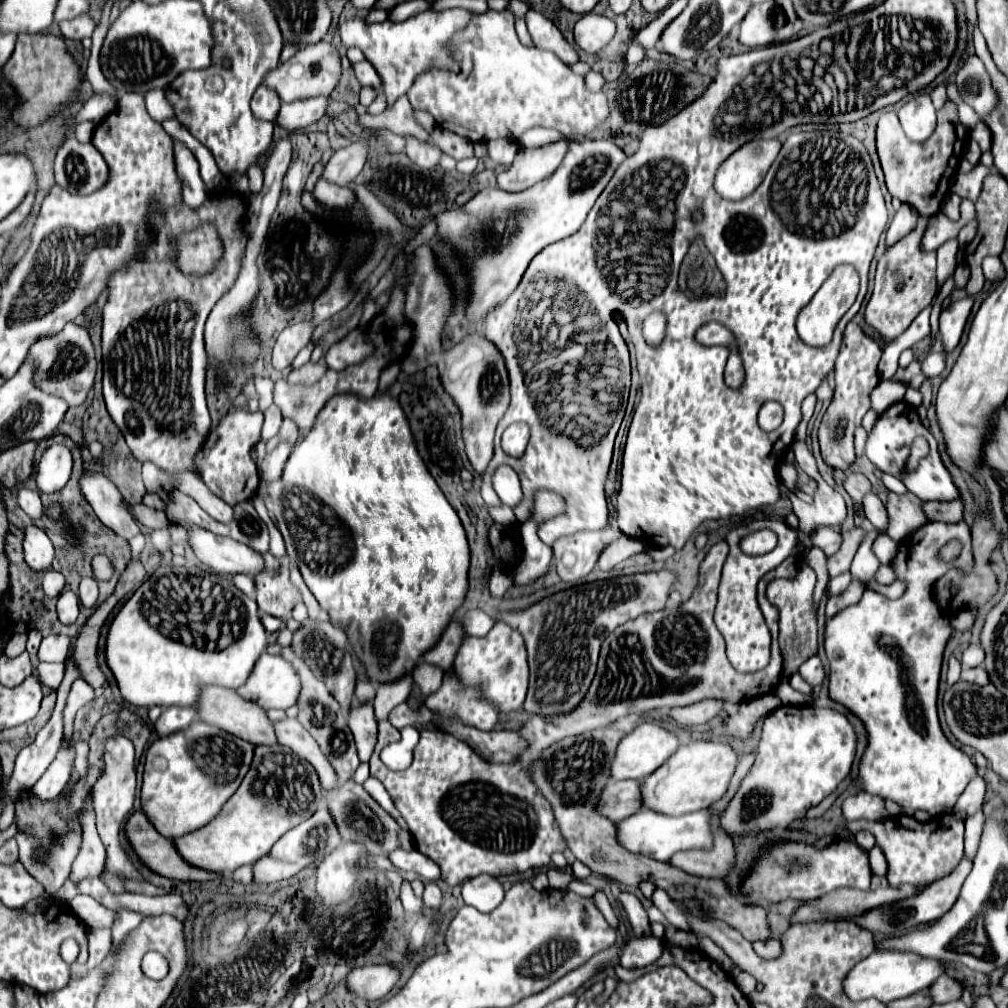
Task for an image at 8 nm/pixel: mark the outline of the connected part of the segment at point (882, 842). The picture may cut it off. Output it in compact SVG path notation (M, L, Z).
M954 813L934 817L928 823L920 823L914 817L904 817L904 815L888 817L884 821L868 821L868 819L846 821L846 825L838 827L834 831L834 835L840 835L842 829L846 829L848 833L868 831L876 837L876 843L888 861L886 879L888 879L890 887L898 887L904 883L916 885L916 887L930 885L930 883L946 877L948 873L952 873L956 869L956 865L960 863L962 851L964 851L964 821L954 817Z

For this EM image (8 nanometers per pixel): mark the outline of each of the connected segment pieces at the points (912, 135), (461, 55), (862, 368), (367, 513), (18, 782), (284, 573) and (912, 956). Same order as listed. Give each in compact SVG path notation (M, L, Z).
M918 93L898 109L900 125L910 141L926 141L936 127L936 109L928 95Z
M488 11L484 15L474 15L464 31L456 35L456 61L460 63L460 73L432 69L416 79L408 91L408 99L416 111L428 111L438 127L452 131L470 141L490 141L498 137L520 139L528 129L550 127L564 133L570 139L586 137L598 129L604 119L608 119L608 99L606 95L592 93L586 89L584 77L576 75L560 57L552 51L538 47L524 47L514 31L514 15L510 11Z
M850 321L846 331L844 331L840 355L836 359L834 399L832 399L832 403L830 403L830 407L822 419L822 425L818 429L822 457L830 467L848 469L848 465L856 457L854 455L854 429L862 423L862 417L870 409L868 395L880 381L880 375L878 375L880 357L882 357L882 347L872 337L868 337L856 321Z
M380 391L370 399L362 399L354 393L342 393L342 395L330 397L324 409L318 413L312 431L302 441L296 443L294 451L290 453L284 465L282 477L278 481L270 481L266 485L266 493L262 493L260 497L264 499L268 513L274 513L276 525L286 543L288 557L296 557L296 565L308 589L312 591L320 607L328 611L332 623L342 627L348 633L348 641L354 647L356 657L362 661L368 677L376 679L378 683L384 683L384 681L394 681L402 677L404 673L412 671L418 665L424 649L428 649L432 643L440 639L444 627L450 623L454 611L462 605L466 597L470 551L468 551L464 527L456 511L446 501L444 493L440 493L440 487L436 485L434 477L428 473L428 467L424 465L420 453L416 453L416 441L412 441L408 417L404 417L404 409L400 409L400 401Z
M70 651L70 655L66 657L66 661L64 661L64 665L66 665L66 675L64 675L64 681L62 681L62 685L58 687L58 691L56 691L56 707L54 707L54 713L52 713L52 717L50 717L50 721L48 721L48 725L36 735L36 741L32 743L32 745L28 745L28 747L24 747L20 753L18 753L18 757L16 757L16 767L14 767L14 773L12 773L12 779L10 779L10 783L6 785L6 797L10 799L10 801L14 801L14 795L18 793L18 791L22 791L22 789L30 789L40 777L42 777L42 773L46 771L46 767L54 761L54 757L56 757L56 753L58 753L58 749L62 747L62 739L64 739L64 725L62 725L62 713L64 713L64 707L66 707L66 697L68 697L68 693L70 693L70 685L74 683L74 679L76 677L80 677L80 669L76 667L76 663L72 661L72 651Z
M264 553L266 573L256 577L256 601L260 613L268 613L278 619L288 619L296 603L302 601L300 591L290 581L288 557L272 557Z
M876 949L872 955L868 955L866 959L862 959L860 965L856 965L848 973L848 977L844 979L844 991L846 991L846 995L852 1001L874 997L878 1001L890 1003L890 1001L908 997L908 995L912 995L916 991L928 989L944 973L946 973L944 971L944 963L940 963L938 959L920 957L918 953L912 953L912 951Z

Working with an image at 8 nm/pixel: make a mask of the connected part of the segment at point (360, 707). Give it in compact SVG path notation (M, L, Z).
M354 703L348 713L348 727L354 735L360 761L368 763L376 745L376 735L378 735L372 703Z

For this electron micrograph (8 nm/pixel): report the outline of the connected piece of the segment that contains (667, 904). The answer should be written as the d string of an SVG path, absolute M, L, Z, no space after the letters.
M656 889L654 895L652 895L652 903L664 913L664 917L666 917L674 927L684 929L684 931L692 931L692 927L690 927L686 915L684 915L684 911L668 897L668 893L664 893L662 889Z

